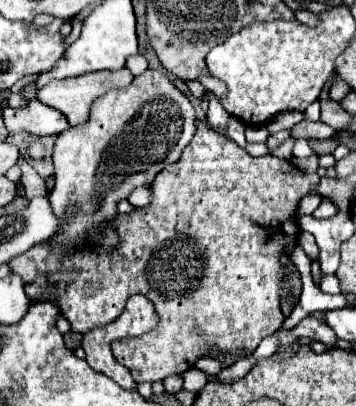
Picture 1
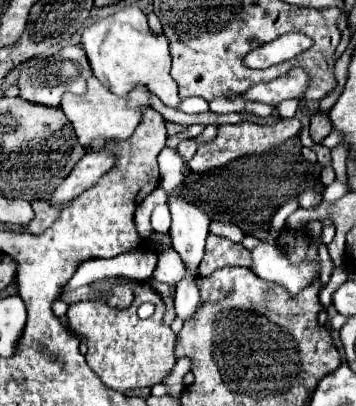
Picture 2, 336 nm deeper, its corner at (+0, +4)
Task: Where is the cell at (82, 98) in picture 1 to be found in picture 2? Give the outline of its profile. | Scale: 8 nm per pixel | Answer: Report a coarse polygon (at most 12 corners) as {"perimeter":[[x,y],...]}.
{"perimeter":[[95,76],[61,110],[83,148],[97,138],[129,138],[149,90],[115,96]]}

